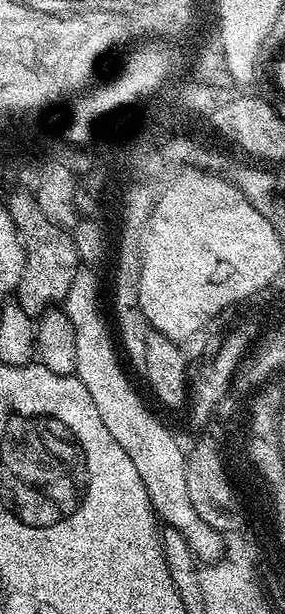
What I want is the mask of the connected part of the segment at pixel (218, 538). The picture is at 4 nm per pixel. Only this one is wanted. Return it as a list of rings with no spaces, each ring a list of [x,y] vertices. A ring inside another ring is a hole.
[[[89,267],[78,268],[75,279],[71,279],[71,291],[67,291],[63,302],[67,319],[71,319],[71,327],[75,327],[75,375],[83,387],[91,391],[91,399],[95,399],[95,407],[99,407],[99,415],[103,415],[103,423],[107,423],[107,431],[111,431],[115,443],[131,455],[131,463],[135,463],[135,469],[147,487],[158,518],[183,535],[198,562],[220,561],[226,551],[226,538],[221,531],[205,523],[191,503],[185,470],[186,450],[177,446],[172,431],[141,402],[128,375],[121,370],[122,358],[110,322],[107,317],[105,322],[101,314],[101,281],[92,271]]]

